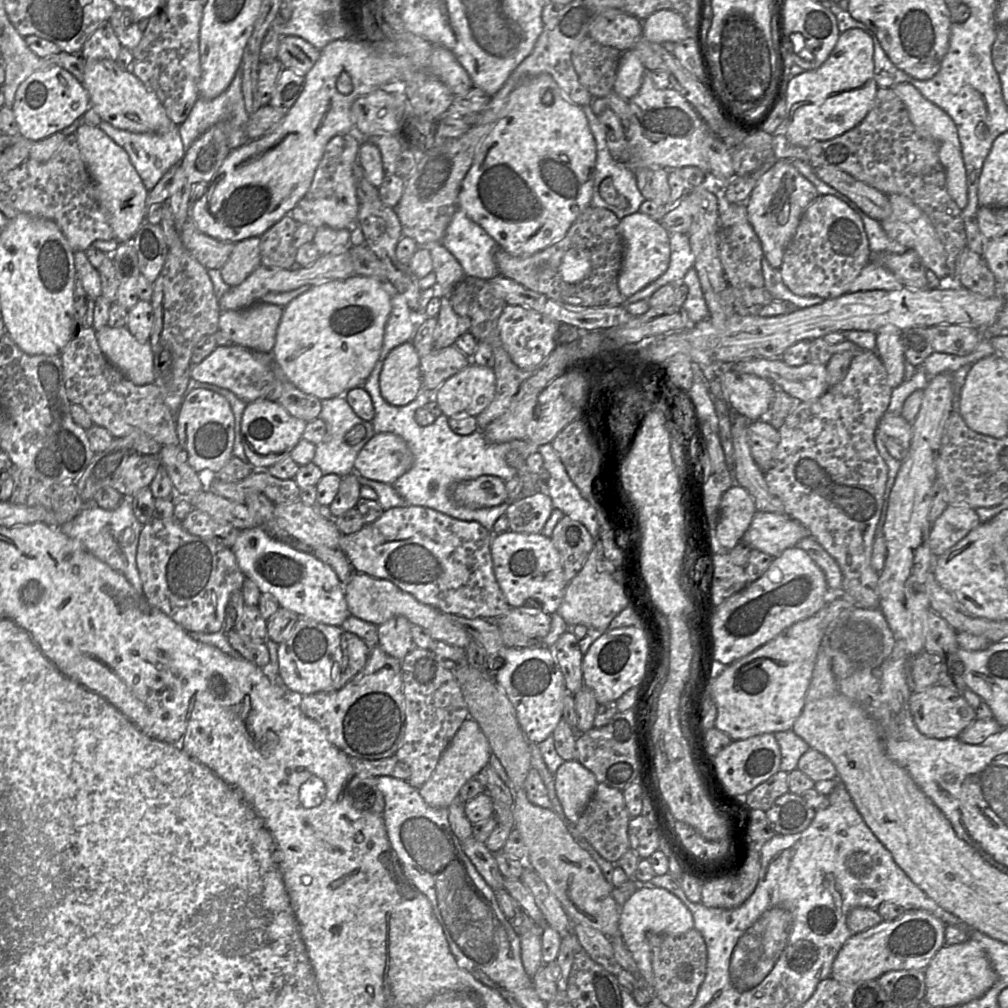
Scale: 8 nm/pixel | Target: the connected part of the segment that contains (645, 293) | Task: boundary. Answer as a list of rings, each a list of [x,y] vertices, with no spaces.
[[[673,233],[670,235],[670,264],[668,269],[659,278],[648,284],[642,290],[626,299],[625,304],[636,303],[640,300],[649,299],[662,286],[682,281],[686,273],[694,265],[688,234]]]

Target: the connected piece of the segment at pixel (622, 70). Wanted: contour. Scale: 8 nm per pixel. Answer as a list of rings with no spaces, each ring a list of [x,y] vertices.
[[[633,50],[622,53],[613,91],[625,100],[634,97],[643,81],[646,69]]]

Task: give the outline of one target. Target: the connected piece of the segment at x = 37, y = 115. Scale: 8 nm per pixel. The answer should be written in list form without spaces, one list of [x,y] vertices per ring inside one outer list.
[[[51,66],[36,70],[19,85],[11,109],[20,135],[31,141],[40,141],[82,118],[90,106],[90,97],[83,84],[64,68]]]

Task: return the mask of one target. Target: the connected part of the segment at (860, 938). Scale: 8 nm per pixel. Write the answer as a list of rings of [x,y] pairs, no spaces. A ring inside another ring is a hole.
[[[908,910],[902,916],[893,920],[883,920],[875,927],[853,934],[841,947],[832,966],[832,978],[856,983],[867,980],[877,980],[882,974],[893,970],[924,970],[936,952],[945,945],[946,924],[925,910]]]

